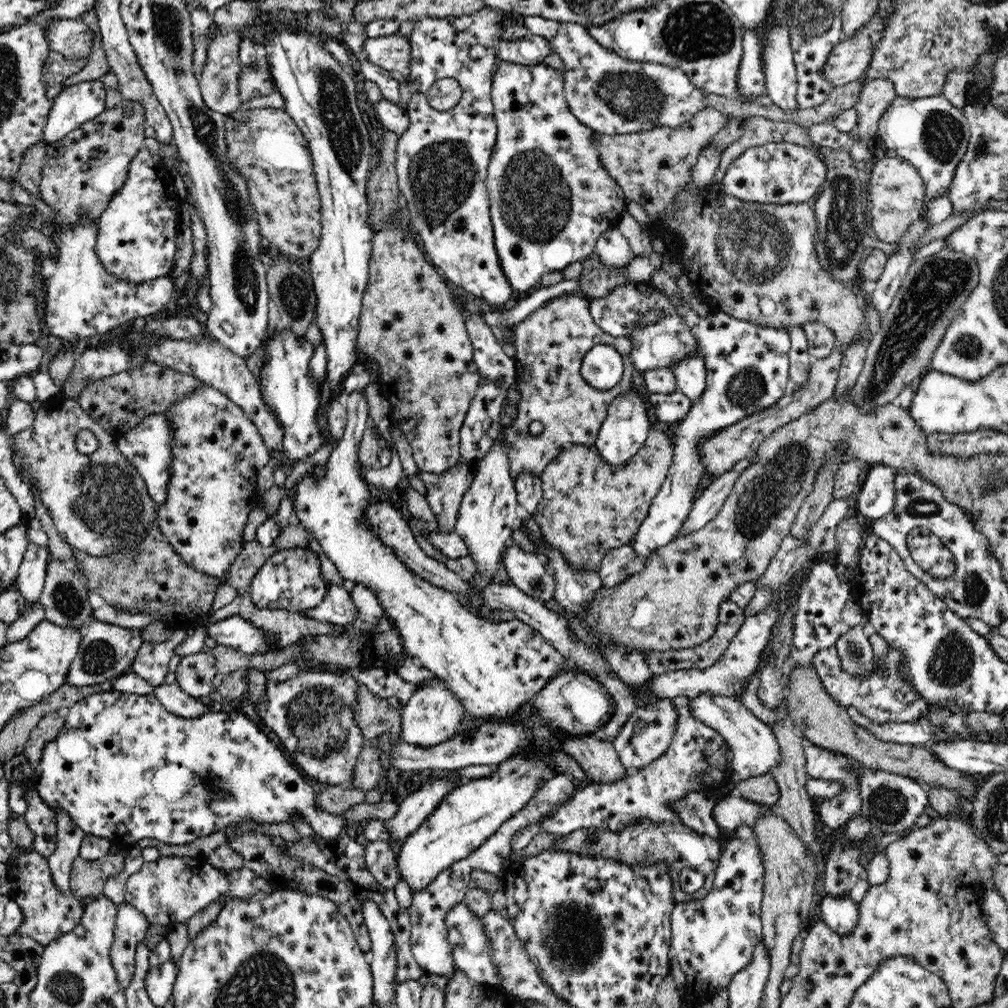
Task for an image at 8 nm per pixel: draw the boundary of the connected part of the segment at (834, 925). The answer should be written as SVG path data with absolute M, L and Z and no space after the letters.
M824 895L820 902L821 916L830 929L845 935L851 933L858 920L858 903L850 895Z

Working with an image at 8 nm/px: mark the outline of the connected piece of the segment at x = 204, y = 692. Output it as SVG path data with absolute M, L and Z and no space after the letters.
M202 651L196 656L186 656L177 666L177 682L194 697L207 696L214 691L214 676L218 672L216 657L212 652Z

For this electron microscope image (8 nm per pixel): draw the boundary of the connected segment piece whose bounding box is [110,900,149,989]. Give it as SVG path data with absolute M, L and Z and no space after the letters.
M124 900L117 905L116 928L110 956L123 988L129 987L135 972L135 950L145 937L148 918Z

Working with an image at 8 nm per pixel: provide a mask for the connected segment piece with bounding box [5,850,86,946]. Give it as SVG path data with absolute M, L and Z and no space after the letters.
M33 850L30 853L22 853L10 858L6 865L5 877L11 886L8 895L18 903L23 914L17 928L18 935L30 937L46 946L70 930L74 930L74 927L80 924L86 901L74 894L66 895L66 892L56 887L47 858Z

